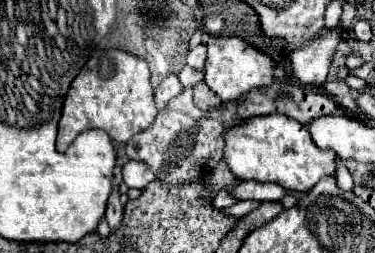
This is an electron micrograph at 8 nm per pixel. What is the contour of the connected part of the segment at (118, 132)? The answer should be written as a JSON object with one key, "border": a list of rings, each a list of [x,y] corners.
{"border":[[[119,49],[101,51],[85,63],[67,91],[57,131],[57,151],[65,151],[75,137],[87,129],[103,129],[115,139],[115,143],[123,145],[135,133],[149,127],[155,115],[157,105],[153,99],[153,87],[149,83],[147,63]]]}

